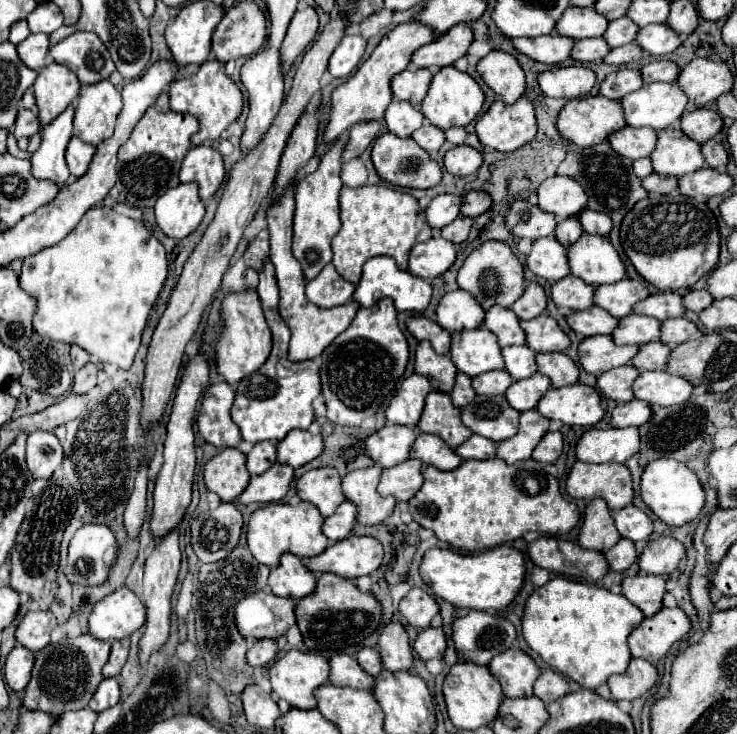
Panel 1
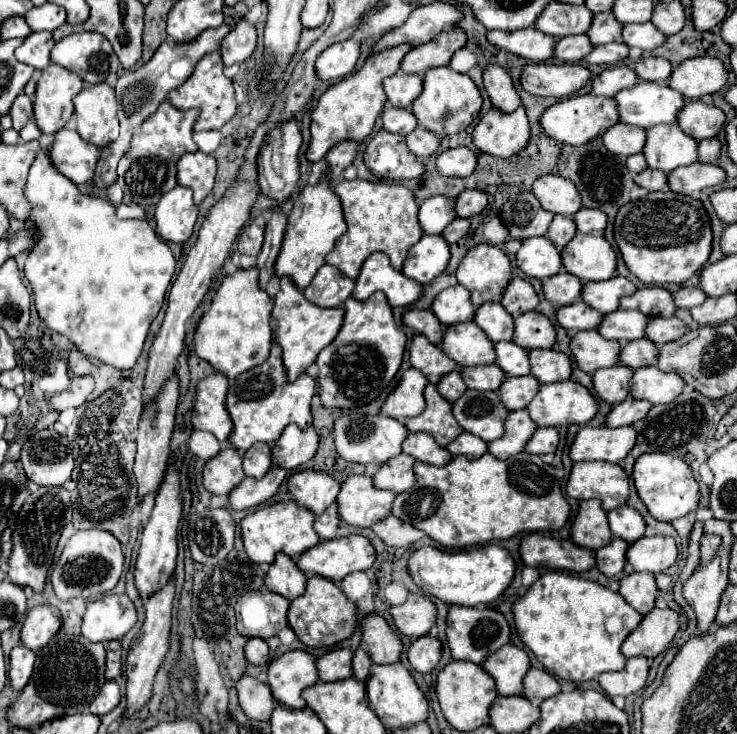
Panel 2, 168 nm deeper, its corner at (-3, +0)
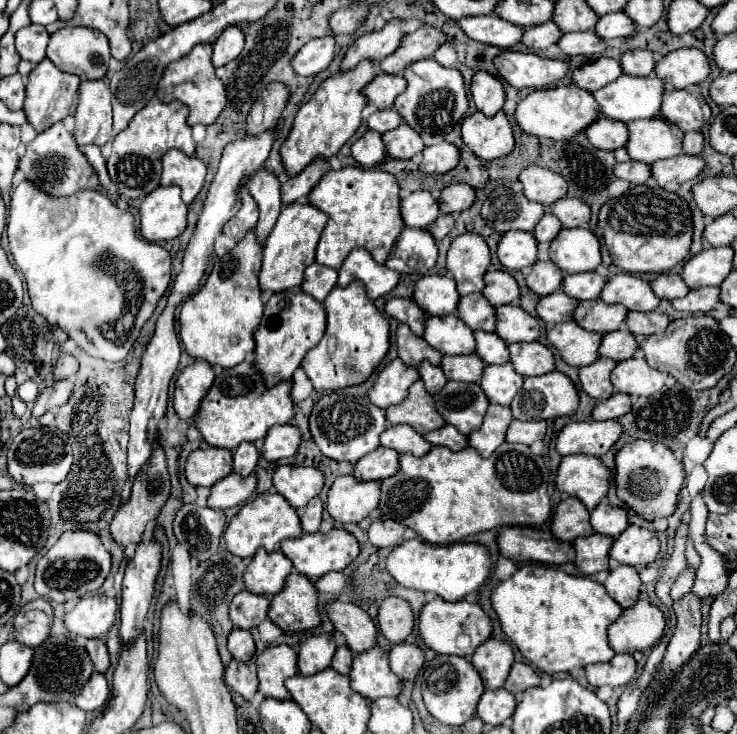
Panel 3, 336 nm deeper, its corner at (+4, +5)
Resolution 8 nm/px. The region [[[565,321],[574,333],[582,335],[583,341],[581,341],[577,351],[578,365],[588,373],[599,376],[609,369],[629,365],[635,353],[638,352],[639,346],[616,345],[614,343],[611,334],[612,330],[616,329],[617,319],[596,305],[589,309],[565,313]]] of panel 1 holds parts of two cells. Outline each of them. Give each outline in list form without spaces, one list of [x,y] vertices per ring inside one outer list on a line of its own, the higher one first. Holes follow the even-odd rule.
[[[596,305],[589,309],[565,313],[565,321],[570,329],[574,333],[582,335],[582,338],[594,335],[611,335],[617,325],[617,319]]]
[[[611,335],[585,337],[578,346],[578,365],[599,376],[609,369],[631,364],[638,348],[636,345],[616,345]]]

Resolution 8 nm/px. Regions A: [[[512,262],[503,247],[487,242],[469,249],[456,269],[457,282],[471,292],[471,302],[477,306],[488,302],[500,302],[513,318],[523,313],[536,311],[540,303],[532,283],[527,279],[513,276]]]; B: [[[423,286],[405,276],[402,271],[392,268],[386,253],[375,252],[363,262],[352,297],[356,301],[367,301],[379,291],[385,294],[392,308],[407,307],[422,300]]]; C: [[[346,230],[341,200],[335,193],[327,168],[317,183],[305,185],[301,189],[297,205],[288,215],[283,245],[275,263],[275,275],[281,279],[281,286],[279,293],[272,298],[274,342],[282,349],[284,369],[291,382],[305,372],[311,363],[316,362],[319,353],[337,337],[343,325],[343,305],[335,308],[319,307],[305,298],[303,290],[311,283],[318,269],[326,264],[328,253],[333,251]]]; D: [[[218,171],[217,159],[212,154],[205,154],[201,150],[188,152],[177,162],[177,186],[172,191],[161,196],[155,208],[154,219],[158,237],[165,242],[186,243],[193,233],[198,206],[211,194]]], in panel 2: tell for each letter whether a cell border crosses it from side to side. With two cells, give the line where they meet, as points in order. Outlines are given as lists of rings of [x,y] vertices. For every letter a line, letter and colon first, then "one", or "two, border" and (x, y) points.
A: two, border (514, 277), (503, 290), (500, 302)
B: one
C: two, border (279, 277), (287, 275), (302, 290)
D: two, border (178, 184), (187, 186), (191, 190), (193, 202), (197, 206)

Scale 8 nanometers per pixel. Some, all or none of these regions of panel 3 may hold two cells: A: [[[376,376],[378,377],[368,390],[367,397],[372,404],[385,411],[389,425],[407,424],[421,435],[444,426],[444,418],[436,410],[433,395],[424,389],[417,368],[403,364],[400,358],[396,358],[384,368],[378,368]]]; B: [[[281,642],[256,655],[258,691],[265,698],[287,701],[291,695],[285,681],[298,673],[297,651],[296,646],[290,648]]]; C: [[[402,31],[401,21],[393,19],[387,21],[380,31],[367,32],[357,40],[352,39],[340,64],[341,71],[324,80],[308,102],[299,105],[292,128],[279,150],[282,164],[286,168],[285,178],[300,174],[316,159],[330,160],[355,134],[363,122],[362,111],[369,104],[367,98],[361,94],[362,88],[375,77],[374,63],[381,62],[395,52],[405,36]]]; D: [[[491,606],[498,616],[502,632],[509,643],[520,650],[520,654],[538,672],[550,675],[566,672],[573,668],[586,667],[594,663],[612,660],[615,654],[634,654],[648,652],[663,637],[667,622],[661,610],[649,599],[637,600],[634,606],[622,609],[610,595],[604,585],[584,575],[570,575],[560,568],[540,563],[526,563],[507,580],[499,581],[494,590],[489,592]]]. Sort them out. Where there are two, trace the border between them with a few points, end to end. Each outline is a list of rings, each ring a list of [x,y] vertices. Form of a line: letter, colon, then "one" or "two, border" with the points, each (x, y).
A: two, border (419, 379), (407, 390), (405, 396), (398, 403), (390, 405), (385, 411)
B: one
C: two, border (374, 62), (367, 59), (360, 60), (350, 70), (340, 71)
D: two, border (623, 609), (607, 627), (606, 631), (608, 645), (615, 653)

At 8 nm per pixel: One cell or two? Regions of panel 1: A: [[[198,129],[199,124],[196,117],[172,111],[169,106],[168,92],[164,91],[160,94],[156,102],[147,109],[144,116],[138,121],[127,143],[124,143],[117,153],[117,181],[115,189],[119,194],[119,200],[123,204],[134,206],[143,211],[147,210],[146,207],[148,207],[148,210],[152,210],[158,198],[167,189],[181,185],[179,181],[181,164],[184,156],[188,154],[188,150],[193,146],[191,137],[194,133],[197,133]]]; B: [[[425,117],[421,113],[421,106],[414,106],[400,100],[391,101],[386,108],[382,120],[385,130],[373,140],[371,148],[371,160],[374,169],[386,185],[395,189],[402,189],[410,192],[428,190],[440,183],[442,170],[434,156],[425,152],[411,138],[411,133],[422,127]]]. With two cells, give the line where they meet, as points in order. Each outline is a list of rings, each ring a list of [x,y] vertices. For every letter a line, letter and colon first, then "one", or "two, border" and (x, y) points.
A: one
B: two, border (384, 130), (394, 132), (398, 136), (410, 137)

